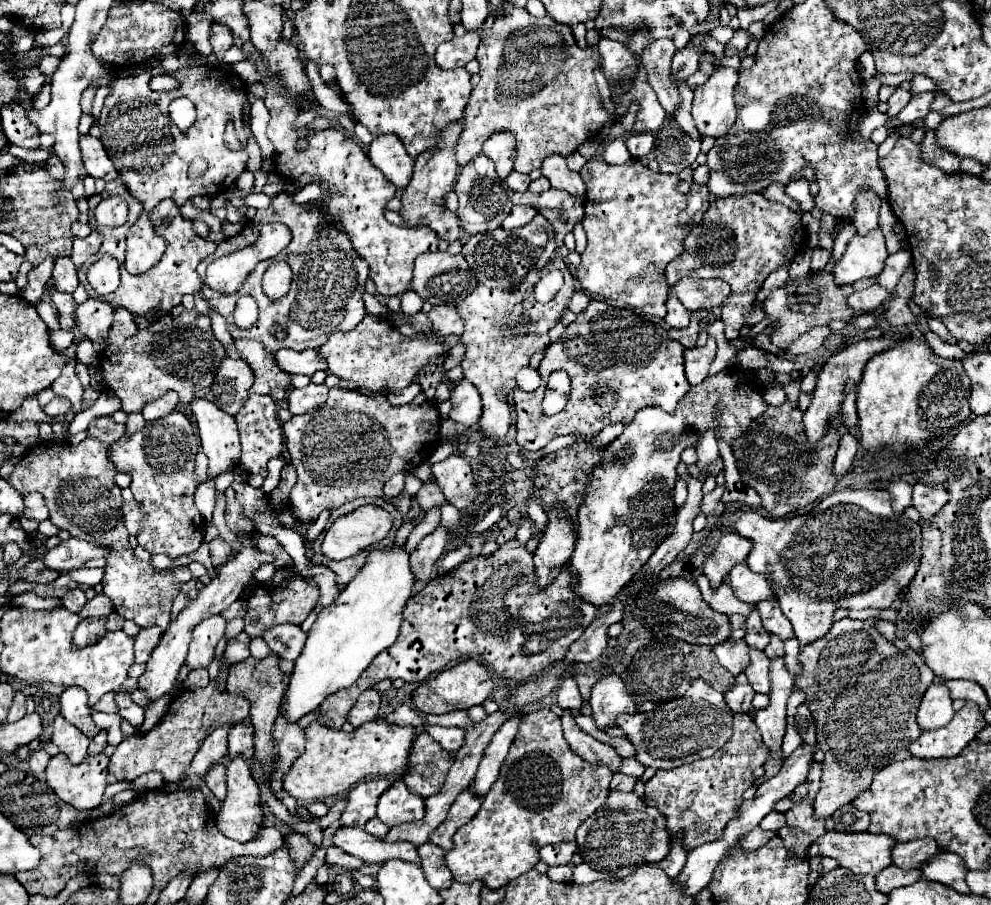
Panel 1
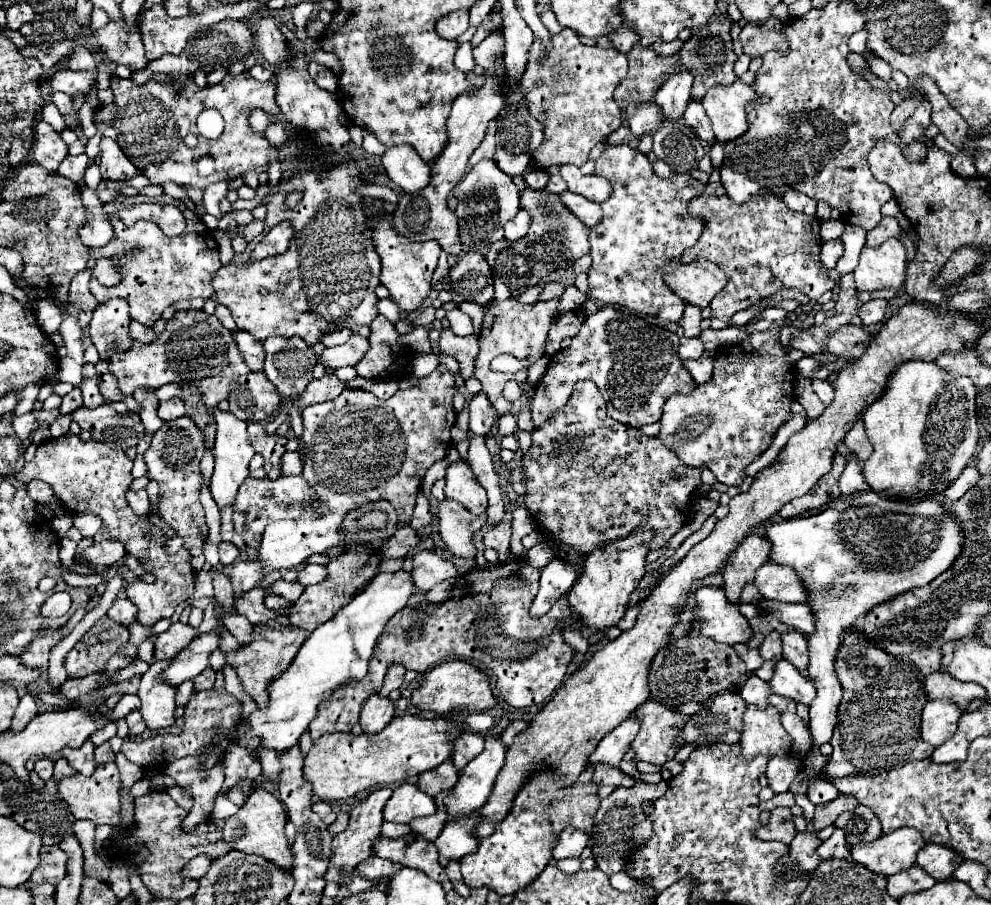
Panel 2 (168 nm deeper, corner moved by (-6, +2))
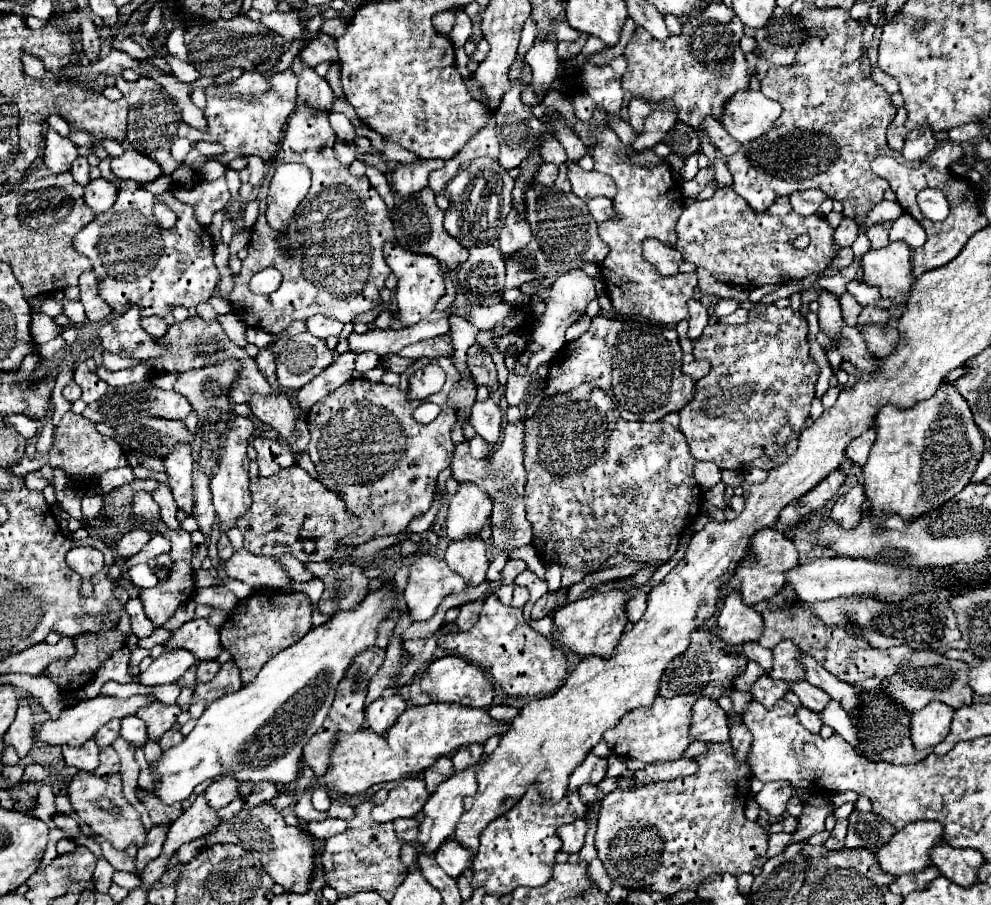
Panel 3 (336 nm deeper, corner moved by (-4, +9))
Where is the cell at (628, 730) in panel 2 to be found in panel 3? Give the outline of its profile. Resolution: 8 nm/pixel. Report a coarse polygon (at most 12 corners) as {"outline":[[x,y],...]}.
{"outline":[[588,752],[572,772],[568,792],[606,776],[606,758]]}

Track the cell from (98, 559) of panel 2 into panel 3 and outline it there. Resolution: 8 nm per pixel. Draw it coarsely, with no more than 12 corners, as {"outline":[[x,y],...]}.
{"outline":[[140,528],[114,540],[120,558],[134,556],[150,540],[150,532]]}

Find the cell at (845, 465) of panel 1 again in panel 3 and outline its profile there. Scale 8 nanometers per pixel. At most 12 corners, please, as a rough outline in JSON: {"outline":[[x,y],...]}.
{"outline":[[854,484],[832,506],[842,528],[858,524],[864,486]]}

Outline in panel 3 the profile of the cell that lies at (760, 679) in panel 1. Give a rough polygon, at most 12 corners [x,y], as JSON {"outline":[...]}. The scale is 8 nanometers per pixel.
{"outline":[[796,680],[790,690],[802,706],[820,712],[830,700],[824,690]]}

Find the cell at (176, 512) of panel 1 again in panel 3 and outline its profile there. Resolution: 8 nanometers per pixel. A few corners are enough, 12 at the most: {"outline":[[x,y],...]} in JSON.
{"outline":[[176,444],[162,458],[180,510],[194,512],[192,446]]}

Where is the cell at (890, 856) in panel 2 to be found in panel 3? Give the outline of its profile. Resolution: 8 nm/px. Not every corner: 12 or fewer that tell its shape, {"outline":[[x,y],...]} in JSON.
{"outline":[[912,822],[874,856],[888,874],[920,872],[942,840],[938,822]]}

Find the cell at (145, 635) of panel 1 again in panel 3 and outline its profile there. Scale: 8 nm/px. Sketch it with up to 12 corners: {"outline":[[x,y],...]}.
{"outline":[[206,618],[182,624],[164,648],[186,648],[198,660],[222,652],[218,628]]}

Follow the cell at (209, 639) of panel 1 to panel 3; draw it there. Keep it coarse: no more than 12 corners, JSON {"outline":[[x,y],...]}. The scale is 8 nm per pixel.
{"outline":[[184,648],[164,650],[140,674],[146,686],[172,684],[196,656]]}

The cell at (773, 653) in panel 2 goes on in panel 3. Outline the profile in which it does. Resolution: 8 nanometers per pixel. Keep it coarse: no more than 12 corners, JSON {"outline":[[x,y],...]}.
{"outline":[[782,640],[772,648],[774,680],[802,680],[798,646]]}

